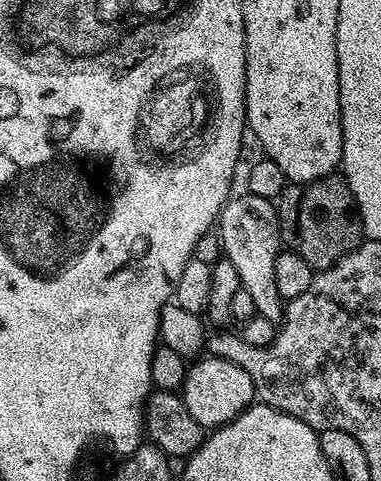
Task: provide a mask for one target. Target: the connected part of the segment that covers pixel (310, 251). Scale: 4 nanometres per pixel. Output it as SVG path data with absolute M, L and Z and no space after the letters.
M341 175L322 176L303 188L288 186L278 197L276 207L279 225L283 229L294 228L298 235L291 240L289 237L289 247L315 270L330 268L364 239L362 219L358 216L354 195Z

